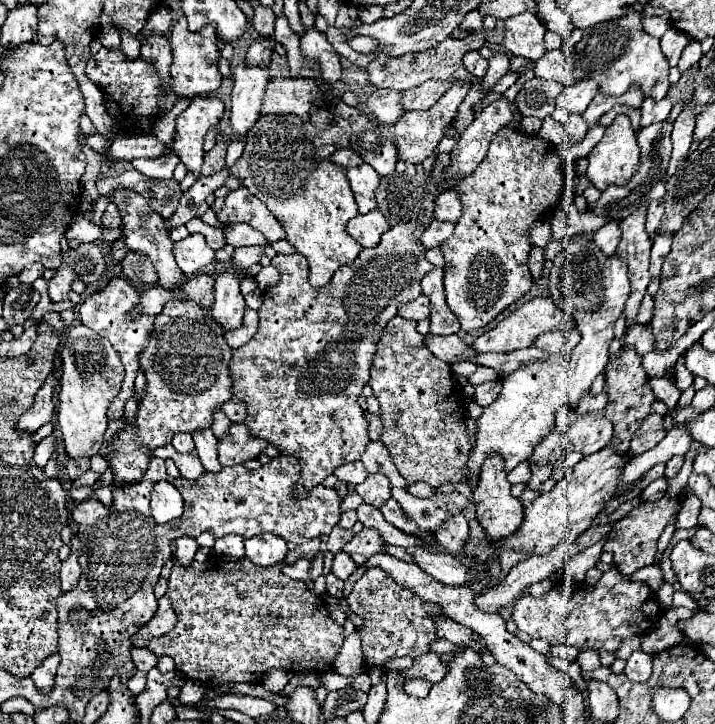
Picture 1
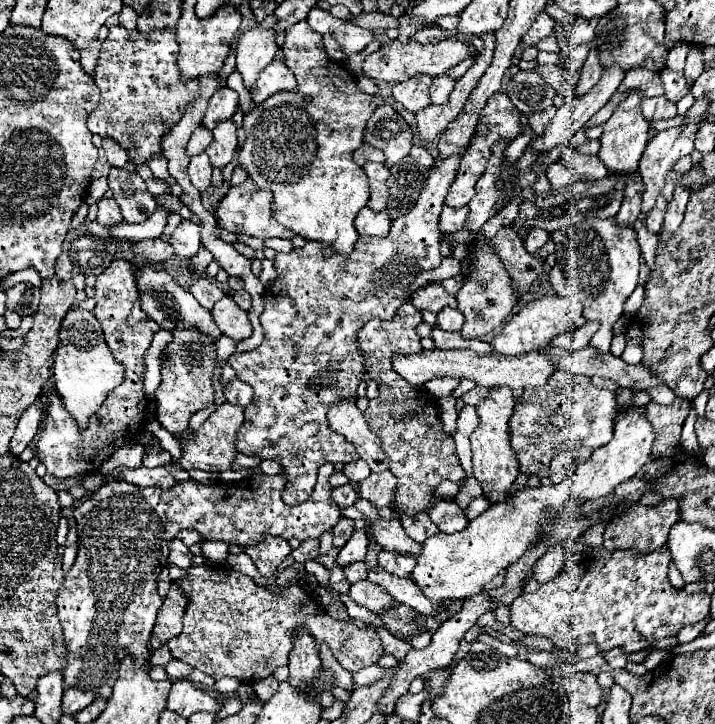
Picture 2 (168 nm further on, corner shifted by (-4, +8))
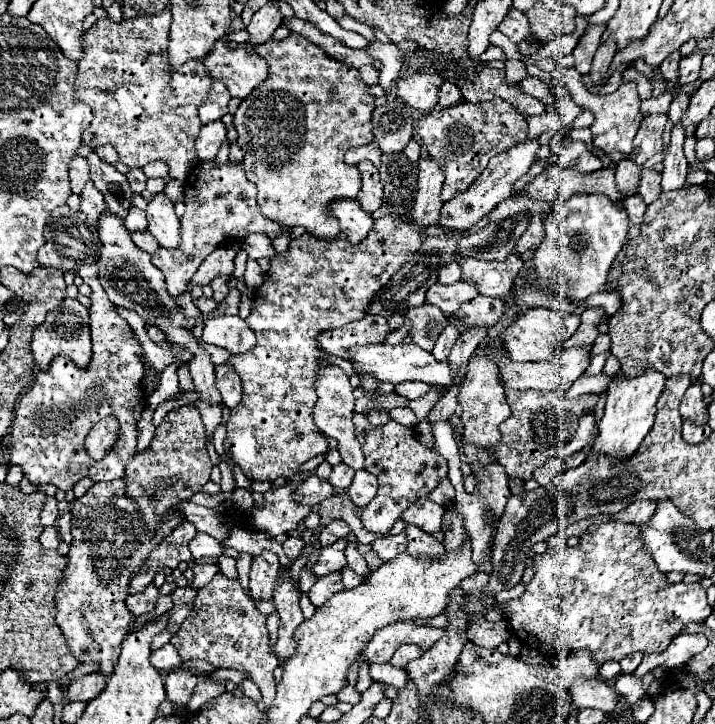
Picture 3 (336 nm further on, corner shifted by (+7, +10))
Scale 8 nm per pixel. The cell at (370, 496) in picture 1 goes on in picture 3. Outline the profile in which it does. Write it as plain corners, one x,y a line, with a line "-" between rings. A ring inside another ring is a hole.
359,470
355,474
353,484
349,486
349,498
355,500
357,506
367,506
377,492
377,476
369,474
367,470

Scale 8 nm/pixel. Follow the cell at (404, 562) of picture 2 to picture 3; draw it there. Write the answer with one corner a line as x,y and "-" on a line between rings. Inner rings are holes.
405,532
397,534
397,536
387,536
387,538
377,538
371,544
373,552
381,558
381,560
391,560
399,554
405,552

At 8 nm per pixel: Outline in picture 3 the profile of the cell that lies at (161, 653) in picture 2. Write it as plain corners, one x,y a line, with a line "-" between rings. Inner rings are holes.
165,644
159,650
151,652
151,664
159,670
159,672
169,672
181,666
181,658
177,654
177,650
173,648
173,644

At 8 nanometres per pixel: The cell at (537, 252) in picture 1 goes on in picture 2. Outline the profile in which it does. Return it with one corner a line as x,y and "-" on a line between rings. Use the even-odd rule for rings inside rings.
534,228
530,234
526,234
526,238
524,238
524,250
526,252
530,252
530,254
534,254
534,252
538,252
546,242
548,242
548,232
544,232
544,230
540,230
540,228

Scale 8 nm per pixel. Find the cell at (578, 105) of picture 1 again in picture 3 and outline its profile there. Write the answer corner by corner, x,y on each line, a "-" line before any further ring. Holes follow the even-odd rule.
605,24
601,26
589,26
585,30
585,34
581,36
579,44
575,46
573,50
573,58
575,58
575,68
579,74
587,74
591,70
591,62
593,62
593,54
599,46
599,38
601,38
601,32
605,30

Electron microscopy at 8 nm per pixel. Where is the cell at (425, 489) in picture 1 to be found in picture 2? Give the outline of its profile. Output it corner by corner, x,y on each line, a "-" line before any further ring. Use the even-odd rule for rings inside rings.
440,482
438,484
438,488
436,488
436,492
434,492
434,496
436,498
454,498
456,494
458,494
458,484
452,484
452,482

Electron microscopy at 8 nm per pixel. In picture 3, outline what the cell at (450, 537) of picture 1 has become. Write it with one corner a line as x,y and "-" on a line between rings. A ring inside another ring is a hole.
429,498
415,500
403,514
401,520
407,524
417,524
419,528
425,528
425,532
435,534
441,530
441,520
443,520
445,508
431,502

